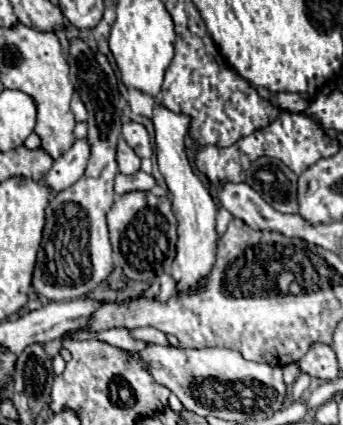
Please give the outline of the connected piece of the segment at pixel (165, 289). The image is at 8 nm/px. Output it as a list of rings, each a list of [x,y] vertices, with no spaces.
[[[164,273],[164,275],[160,277],[160,295],[158,295],[158,299],[160,299],[160,301],[168,301],[168,297],[170,297],[174,291],[176,291],[176,281],[172,279],[170,273]]]

